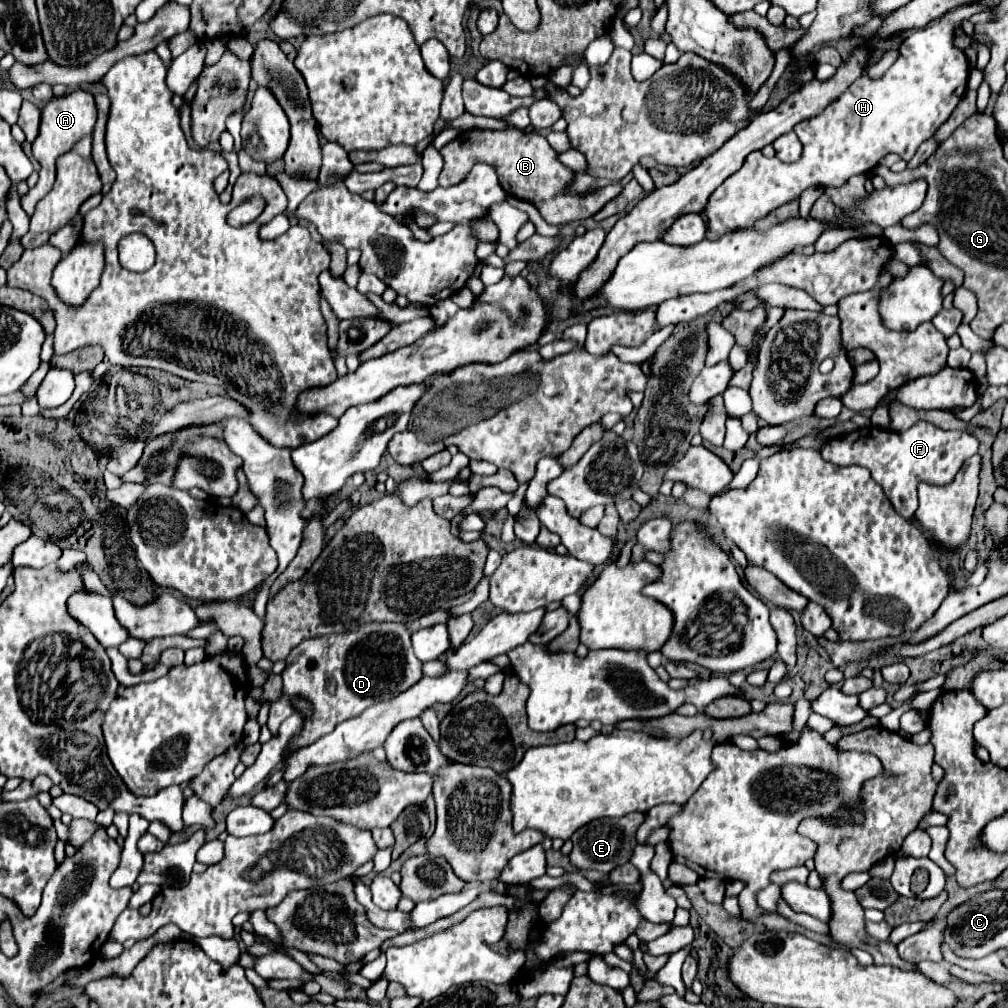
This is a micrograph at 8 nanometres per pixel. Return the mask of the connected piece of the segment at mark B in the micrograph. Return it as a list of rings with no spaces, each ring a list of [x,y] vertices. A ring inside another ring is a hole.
[[[469,129],[463,131],[451,143],[447,143],[439,153],[443,157],[443,171],[439,175],[441,187],[451,187],[463,181],[477,161],[487,163],[497,171],[499,183],[505,189],[505,193],[531,201],[549,225],[565,225],[571,221],[583,221],[587,217],[593,217],[623,189],[621,183],[611,183],[585,197],[581,193],[563,195],[563,189],[573,181],[575,173],[557,161],[557,153],[549,147],[545,137],[535,131],[525,133],[521,129],[501,129],[501,131]]]

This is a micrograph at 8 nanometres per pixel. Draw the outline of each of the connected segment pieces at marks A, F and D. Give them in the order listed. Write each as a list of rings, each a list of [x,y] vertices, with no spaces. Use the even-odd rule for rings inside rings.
[[[73,91],[73,93],[67,93],[67,95],[61,95],[61,97],[55,97],[51,99],[43,109],[41,109],[41,125],[39,125],[39,135],[37,139],[33,141],[33,157],[39,161],[41,169],[39,169],[39,181],[37,185],[21,199],[21,207],[23,211],[31,217],[33,211],[35,211],[35,205],[39,199],[43,199],[53,183],[55,183],[55,159],[63,153],[67,153],[81,137],[85,135],[91,135],[93,133],[93,125],[95,125],[95,119],[97,119],[97,109],[95,109],[95,99],[91,93],[87,91]]]
[[[919,421],[905,433],[895,433],[891,429],[879,429],[873,425],[855,429],[851,433],[831,437],[819,451],[823,459],[833,465],[861,465],[869,469],[871,477],[883,487],[895,511],[903,519],[911,519],[917,511],[917,485],[921,481],[947,485],[953,481],[963,461],[977,453],[977,447],[979,441],[965,431],[943,431],[933,423]]]
[[[367,623],[351,633],[307,639],[287,657],[287,667],[281,673],[283,693],[271,702],[266,725],[271,735],[277,735],[279,725],[296,710],[291,702],[293,697],[307,699],[313,705],[313,715],[305,717],[301,735],[293,735],[289,741],[285,751],[287,759],[293,747],[305,747],[333,731],[337,723],[409,689],[423,677],[421,665],[411,649],[411,635],[401,623]]]

